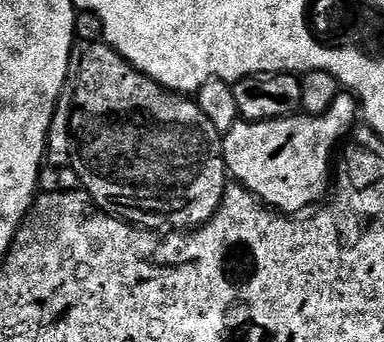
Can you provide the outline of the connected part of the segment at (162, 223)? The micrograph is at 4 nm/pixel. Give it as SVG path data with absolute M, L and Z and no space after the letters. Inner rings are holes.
M111 46L85 47L74 94L70 134L74 137L70 166L76 172L81 189L103 212L131 227L146 232L189 232L211 222L220 208L228 185L228 171L222 158L223 135L212 128L212 120L200 112L193 97L165 90L121 58Z

